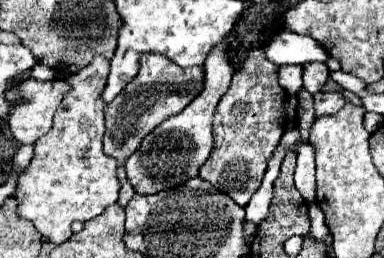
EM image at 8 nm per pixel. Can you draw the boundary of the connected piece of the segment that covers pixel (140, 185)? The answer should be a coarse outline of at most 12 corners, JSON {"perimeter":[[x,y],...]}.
{"perimeter":[[226,40],[206,58],[202,94],[124,162],[136,194],[198,176],[212,116],[234,68]]}

